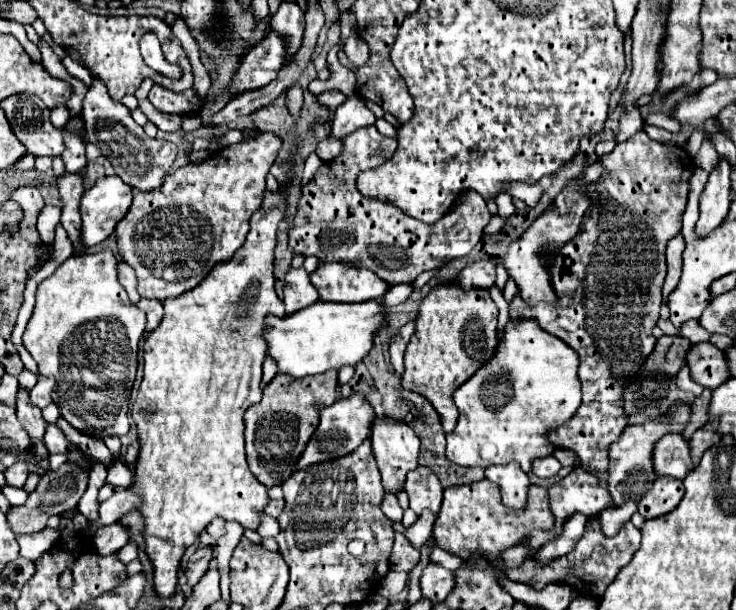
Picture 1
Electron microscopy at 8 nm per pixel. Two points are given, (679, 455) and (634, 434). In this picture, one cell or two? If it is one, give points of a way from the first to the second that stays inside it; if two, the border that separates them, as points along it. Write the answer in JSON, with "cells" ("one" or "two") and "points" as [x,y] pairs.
{"cells":"two","points":[[658,476],[653,465],[653,451],[657,441],[672,432],[683,434]]}

